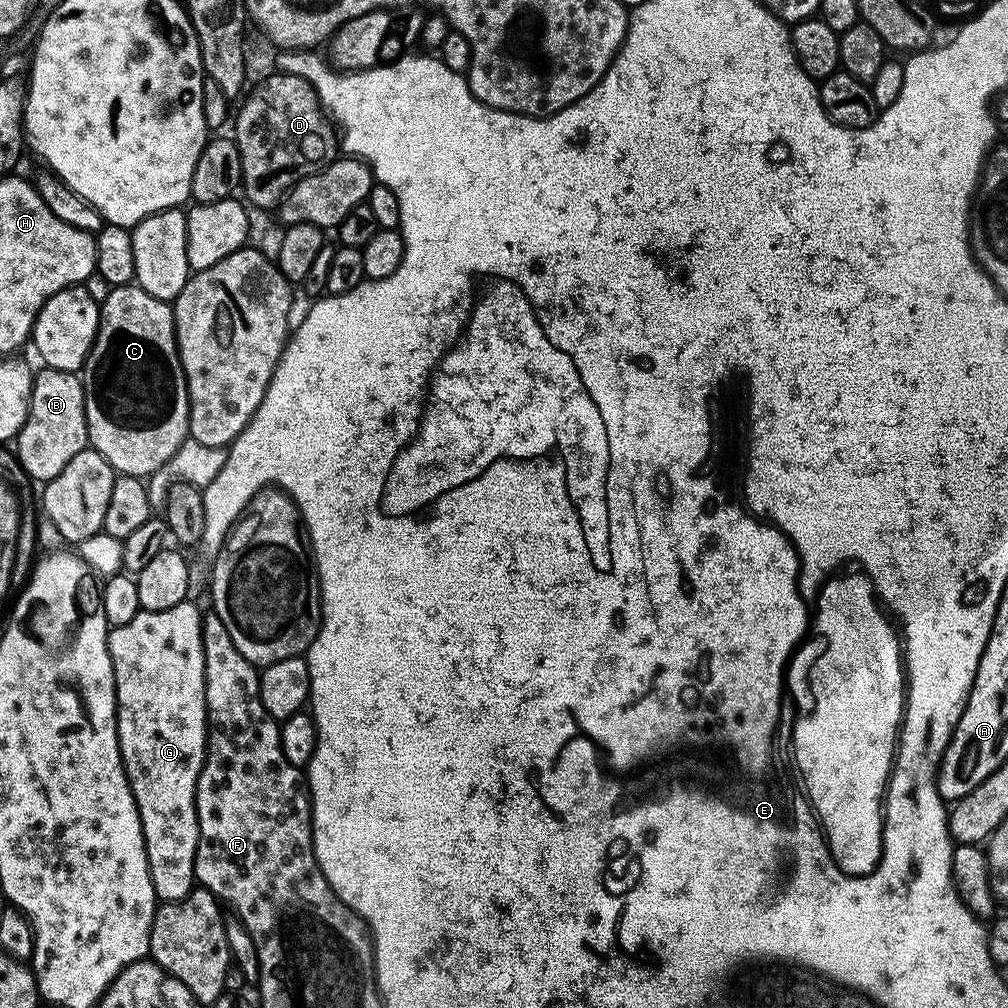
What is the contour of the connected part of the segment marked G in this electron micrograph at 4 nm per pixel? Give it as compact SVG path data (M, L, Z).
M191 599L170 606L170 610L140 611L130 622L112 628L108 634L108 653L112 659L112 673L116 683L116 733L120 739L120 759L124 762L124 773L128 775L128 785L134 794L136 809L140 815L140 825L144 831L144 845L148 855L148 869L157 901L181 900L192 891L196 875L196 847L200 841L200 823L196 817L196 783L204 765L206 737L208 735L208 707L204 705L204 651L202 650L202 612L192 605Z

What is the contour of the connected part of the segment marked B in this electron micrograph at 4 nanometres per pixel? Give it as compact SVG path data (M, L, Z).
M44 366L41 369L41 372L37 371L32 378L32 397L28 399L28 417L24 419L24 424L20 428L20 435L15 437L14 451L16 459L20 461L20 465L33 481L40 480L39 482L47 482L53 480L58 474L62 474L62 470L66 470L66 462L70 462L70 458L74 458L74 454L78 454L84 448L89 447L88 423L86 422L86 410L84 409L84 385L81 377L77 373L63 372L57 368Z

